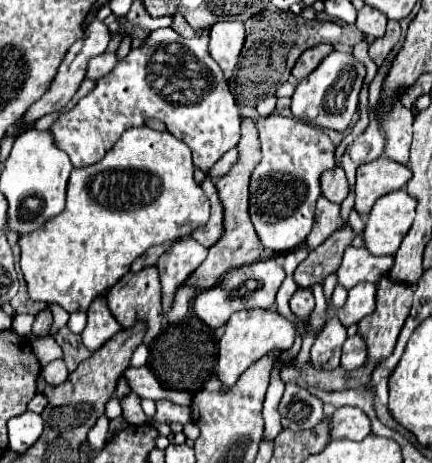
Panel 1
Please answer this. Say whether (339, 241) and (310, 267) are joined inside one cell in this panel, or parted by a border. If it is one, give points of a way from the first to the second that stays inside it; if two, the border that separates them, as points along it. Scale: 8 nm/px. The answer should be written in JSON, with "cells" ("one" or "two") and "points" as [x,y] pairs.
{"cells":"one","points":[[324,256]]}

